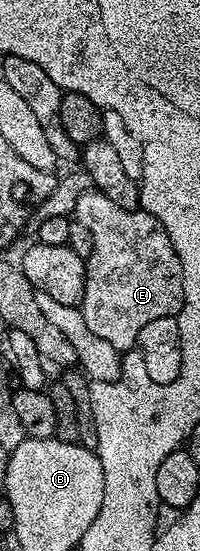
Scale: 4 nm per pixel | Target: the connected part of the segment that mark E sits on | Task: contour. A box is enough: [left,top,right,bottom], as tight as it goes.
[73,189,184,353]

